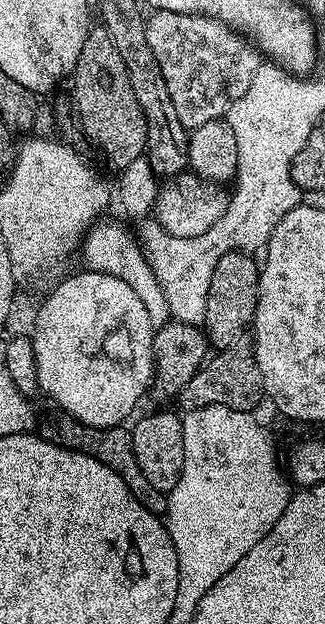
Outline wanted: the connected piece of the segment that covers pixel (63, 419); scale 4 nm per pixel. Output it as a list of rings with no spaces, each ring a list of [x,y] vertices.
[[[54,408],[51,411],[51,414],[46,414],[43,418],[41,415],[40,421],[37,423],[36,430],[41,438],[60,448],[68,448],[72,452],[92,456],[96,460],[100,460],[100,464],[108,464],[108,468],[112,468],[112,472],[116,472],[122,477],[124,484],[128,484],[128,488],[134,493],[136,500],[140,500],[140,504],[144,504],[144,508],[148,508],[148,512],[159,516],[165,515],[167,491],[154,487],[148,481],[148,476],[144,476],[144,468],[140,468],[140,460],[136,460],[132,433],[125,425],[89,426],[76,420],[76,416],[72,416],[67,410]]]

